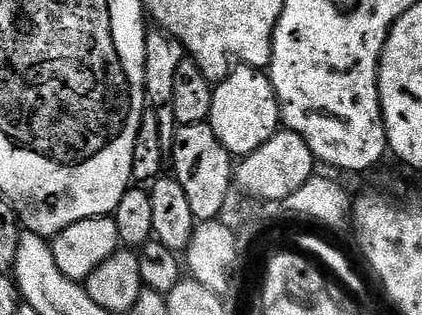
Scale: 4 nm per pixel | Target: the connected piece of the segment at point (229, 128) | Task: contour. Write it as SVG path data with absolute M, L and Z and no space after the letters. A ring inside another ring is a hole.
M239 64L213 86L212 111L208 118L211 131L235 158L249 157L279 132L282 107L269 76L261 69Z

